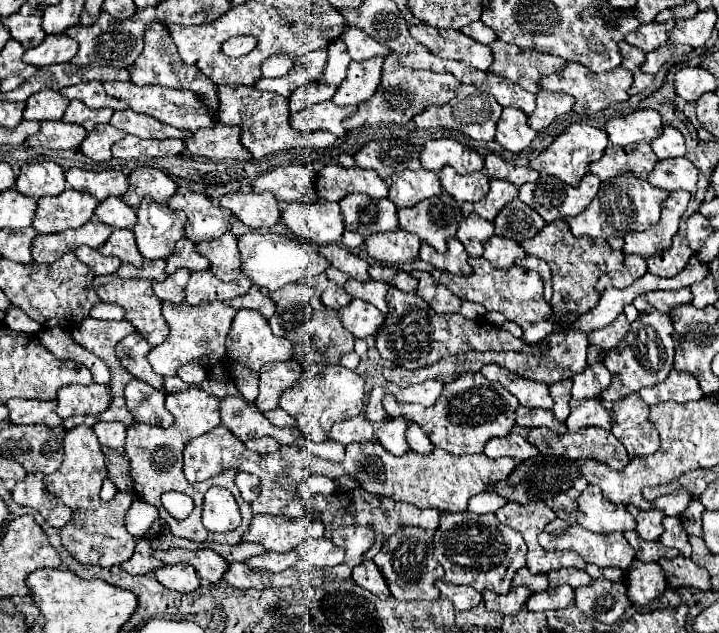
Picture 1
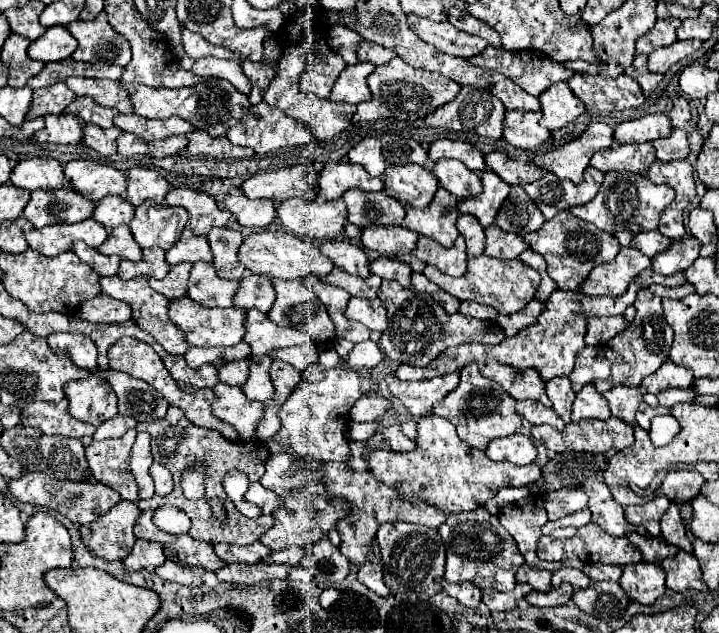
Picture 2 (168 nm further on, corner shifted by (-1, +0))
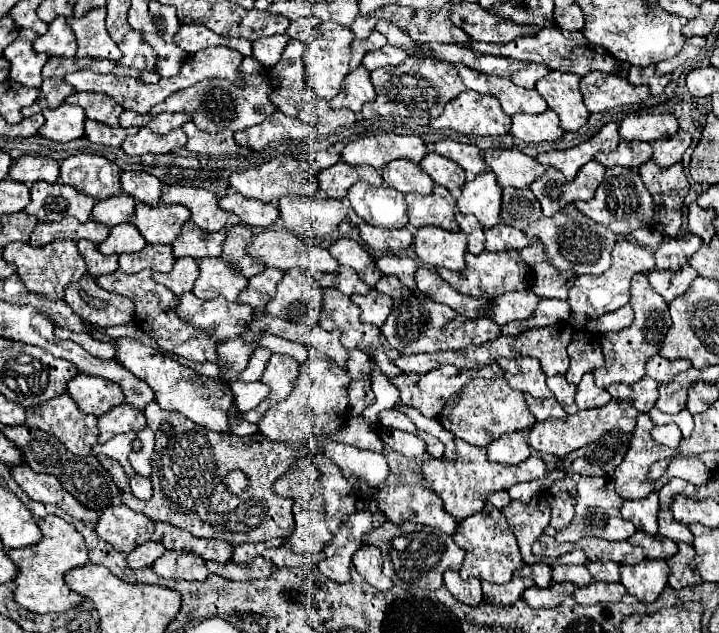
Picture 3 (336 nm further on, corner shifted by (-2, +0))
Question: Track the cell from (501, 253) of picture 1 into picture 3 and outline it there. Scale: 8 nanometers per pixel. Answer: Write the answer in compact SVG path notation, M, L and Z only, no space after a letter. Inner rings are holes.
M497 223L495 227L491 229L485 229L485 249L487 251L507 251L507 249L523 249L527 247L529 239L523 231L519 229L513 229L505 223Z

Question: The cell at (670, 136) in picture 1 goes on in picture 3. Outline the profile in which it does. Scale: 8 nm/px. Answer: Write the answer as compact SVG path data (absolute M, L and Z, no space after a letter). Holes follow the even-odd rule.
M677 131L677 135L673 135L669 139L655 141L653 143L653 161L663 169L671 167L673 163L681 161L689 143L691 143L691 135L685 131Z

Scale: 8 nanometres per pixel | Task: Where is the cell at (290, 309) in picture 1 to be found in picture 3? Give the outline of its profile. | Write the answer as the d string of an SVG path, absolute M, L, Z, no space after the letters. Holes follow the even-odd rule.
M289 269L277 285L275 297L265 305L267 313L295 323L317 325L323 305L323 287L301 269Z

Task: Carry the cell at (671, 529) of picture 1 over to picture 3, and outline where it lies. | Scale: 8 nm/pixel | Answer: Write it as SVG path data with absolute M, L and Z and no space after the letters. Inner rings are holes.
M659 511L659 535L673 539L675 543L689 543L693 545L693 535L687 525L673 519L671 511Z

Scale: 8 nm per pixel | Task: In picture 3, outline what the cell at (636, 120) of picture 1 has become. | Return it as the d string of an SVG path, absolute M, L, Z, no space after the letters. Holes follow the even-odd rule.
M659 113L659 115L629 115L619 125L619 135L623 141L647 141L653 143L657 139L665 139L675 135L679 129L675 115Z

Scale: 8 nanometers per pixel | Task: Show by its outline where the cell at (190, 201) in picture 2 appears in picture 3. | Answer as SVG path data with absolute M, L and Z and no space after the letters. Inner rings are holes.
M171 185L163 191L163 203L181 203L191 211L191 221L203 231L221 231L227 225L231 213L223 211L217 203L217 197L207 189Z

